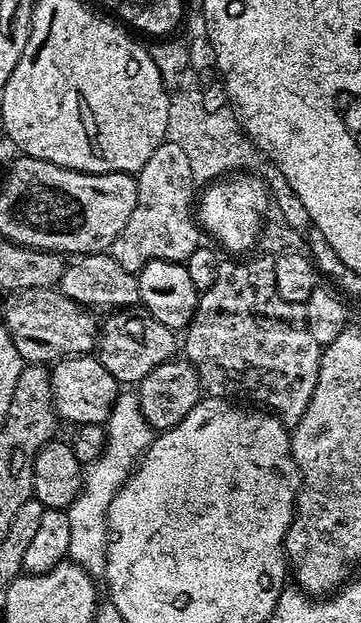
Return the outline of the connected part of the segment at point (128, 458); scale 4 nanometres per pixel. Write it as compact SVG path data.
M135 393L119 394L105 426L107 440L103 443L103 452L84 466L81 489L65 508L69 517L70 562L81 565L81 569L85 569L85 573L89 573L96 581L102 580L107 573L107 510L153 438L149 421L145 421L141 413L139 396Z

